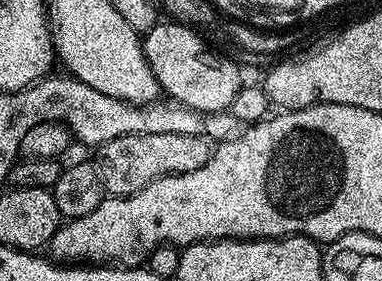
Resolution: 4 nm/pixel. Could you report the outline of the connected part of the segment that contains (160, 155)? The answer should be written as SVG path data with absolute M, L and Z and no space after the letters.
M124 135L97 146L96 164L102 176L102 188L115 197L130 197L161 177L173 173L191 173L208 163L212 145L196 135Z

